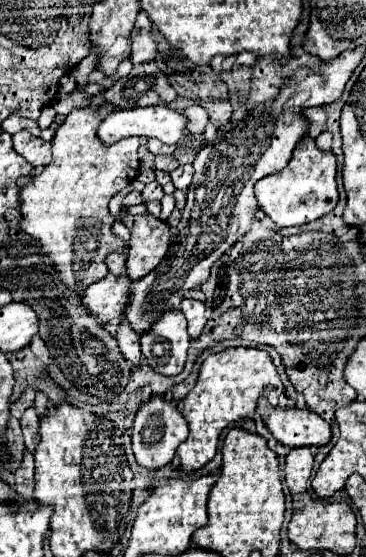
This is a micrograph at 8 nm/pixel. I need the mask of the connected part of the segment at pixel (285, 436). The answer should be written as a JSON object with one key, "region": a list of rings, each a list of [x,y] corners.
{"region":[[[260,397],[258,413],[272,437],[286,447],[322,447],[332,439],[330,425],[308,409],[280,409]]]}

